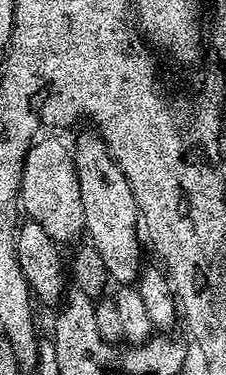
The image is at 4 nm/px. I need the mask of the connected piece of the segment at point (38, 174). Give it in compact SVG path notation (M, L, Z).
M44 135L34 140L25 152L25 162L21 168L19 205L24 216L39 223L39 227L43 227L43 231L47 231L47 235L51 235L55 242L73 241L85 233L77 168L68 144L65 146L59 138Z

